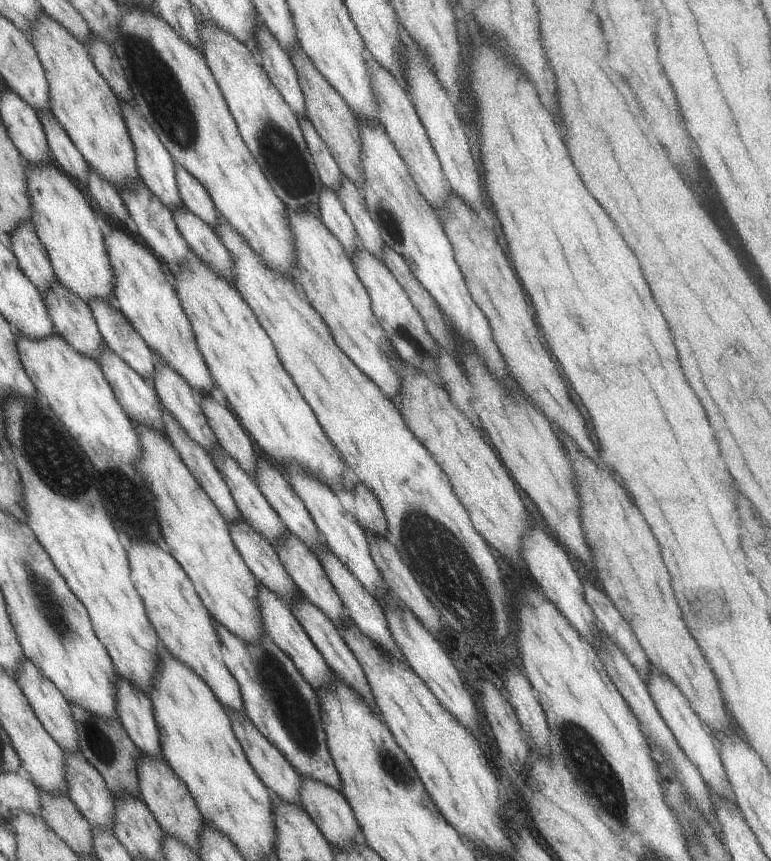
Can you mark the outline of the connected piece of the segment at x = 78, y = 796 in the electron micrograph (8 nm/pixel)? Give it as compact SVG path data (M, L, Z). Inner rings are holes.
M63 750L63 755L68 786L67 797L90 826L97 829L112 829L115 798L102 775L82 753L69 753Z

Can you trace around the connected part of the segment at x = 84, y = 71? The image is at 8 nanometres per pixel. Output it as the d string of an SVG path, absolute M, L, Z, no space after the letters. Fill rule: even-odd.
M43 11L31 24L31 35L32 44L45 70L49 88L49 110L64 127L69 139L73 142L75 148L80 151L90 169L94 169L102 178L105 178L105 181L111 182L118 190L122 187L131 187L140 178L136 164L135 148L121 111L121 102L107 80L96 68L87 46L71 32L68 32L65 26L62 26Z

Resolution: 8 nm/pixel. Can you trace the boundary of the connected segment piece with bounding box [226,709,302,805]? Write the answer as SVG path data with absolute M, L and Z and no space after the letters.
M226 710L231 720L231 727L238 742L244 749L248 762L253 766L260 780L268 787L272 796L283 801L300 805L299 790L301 776L297 770L282 756L282 753L272 744L267 741L267 738L252 724L252 721L242 713L237 713L235 710Z

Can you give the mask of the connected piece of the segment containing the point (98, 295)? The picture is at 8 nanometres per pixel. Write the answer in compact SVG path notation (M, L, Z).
M53 161L45 165L27 166L27 189L31 204L30 222L33 224L38 238L46 249L50 264L52 265L56 280L88 304L94 299L113 301L115 289L115 274L107 257L102 228L96 222L95 209L90 206L82 190L78 188L72 177L69 177Z

